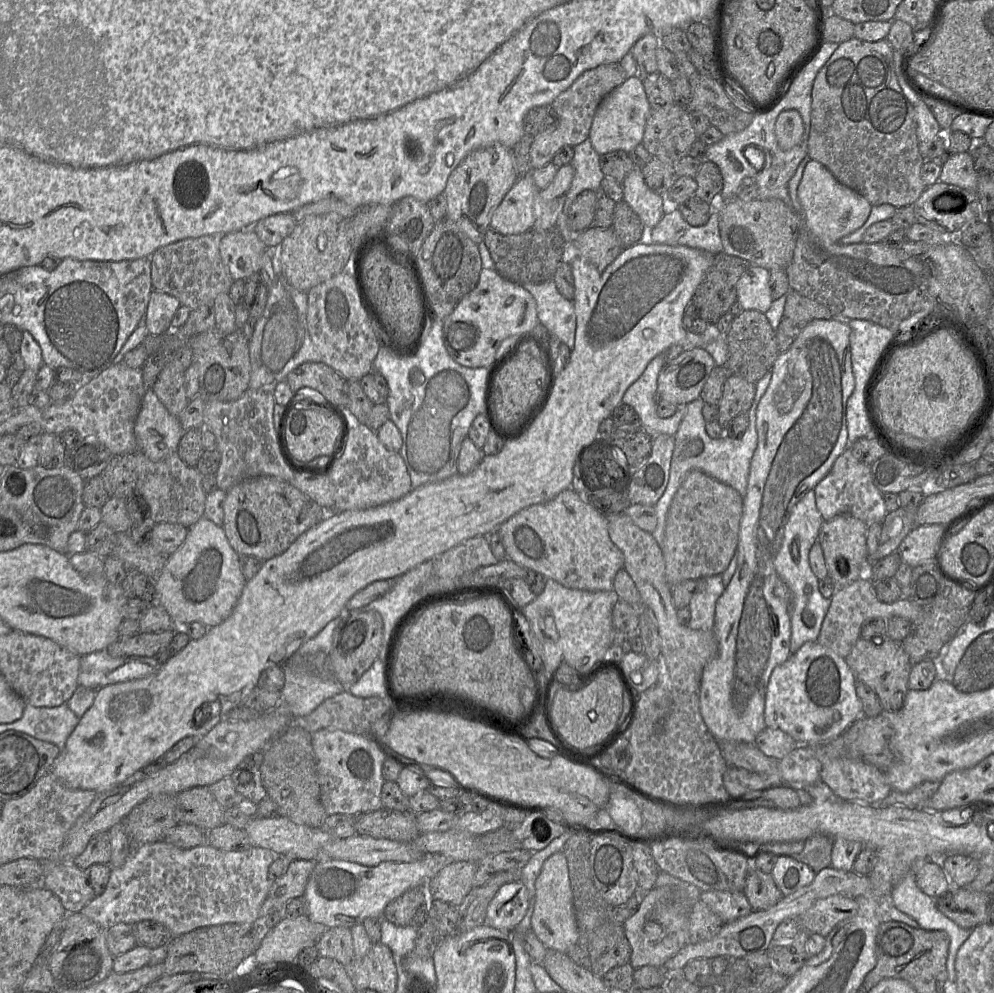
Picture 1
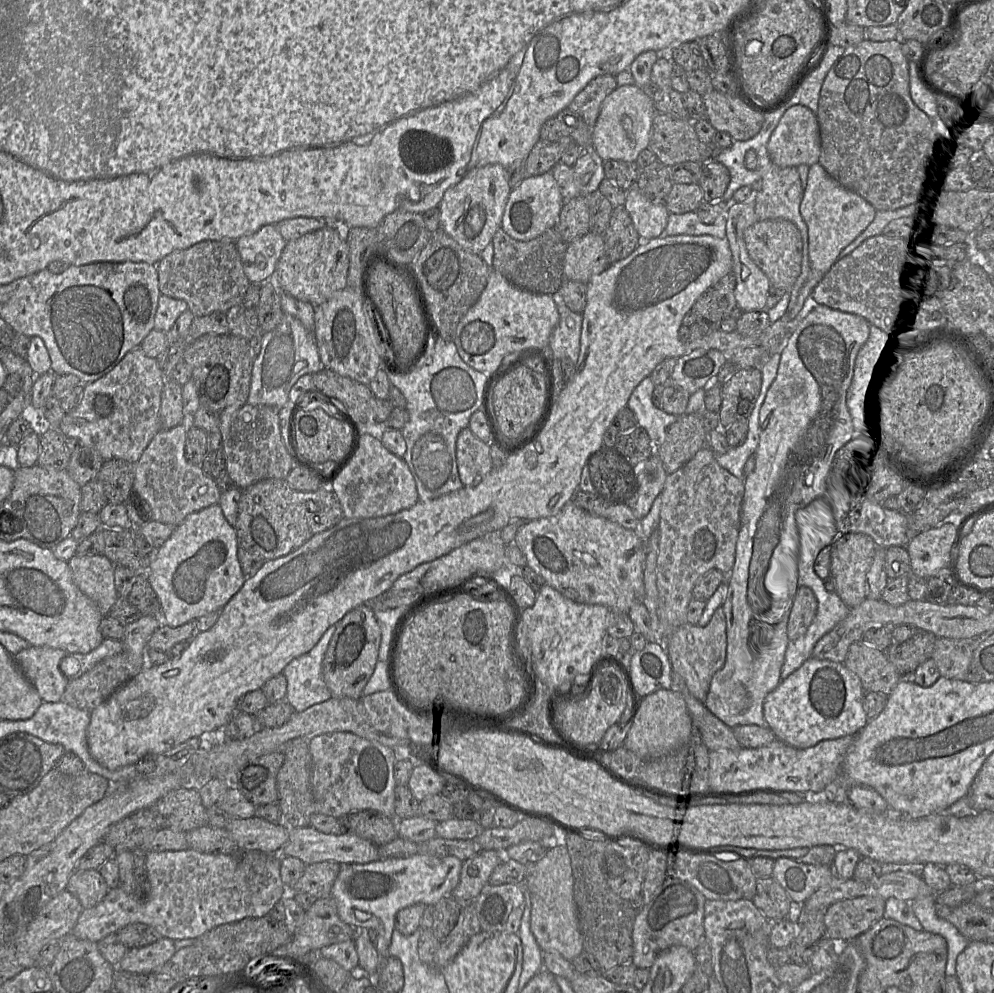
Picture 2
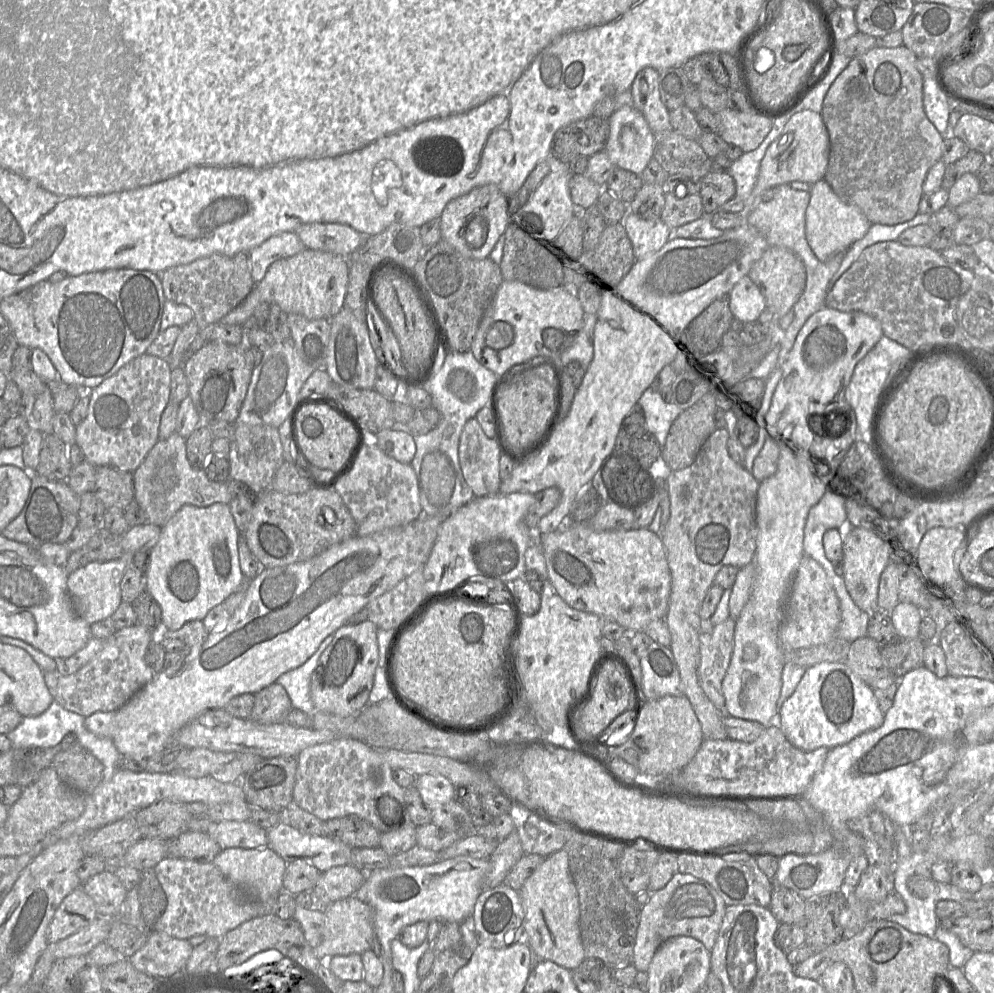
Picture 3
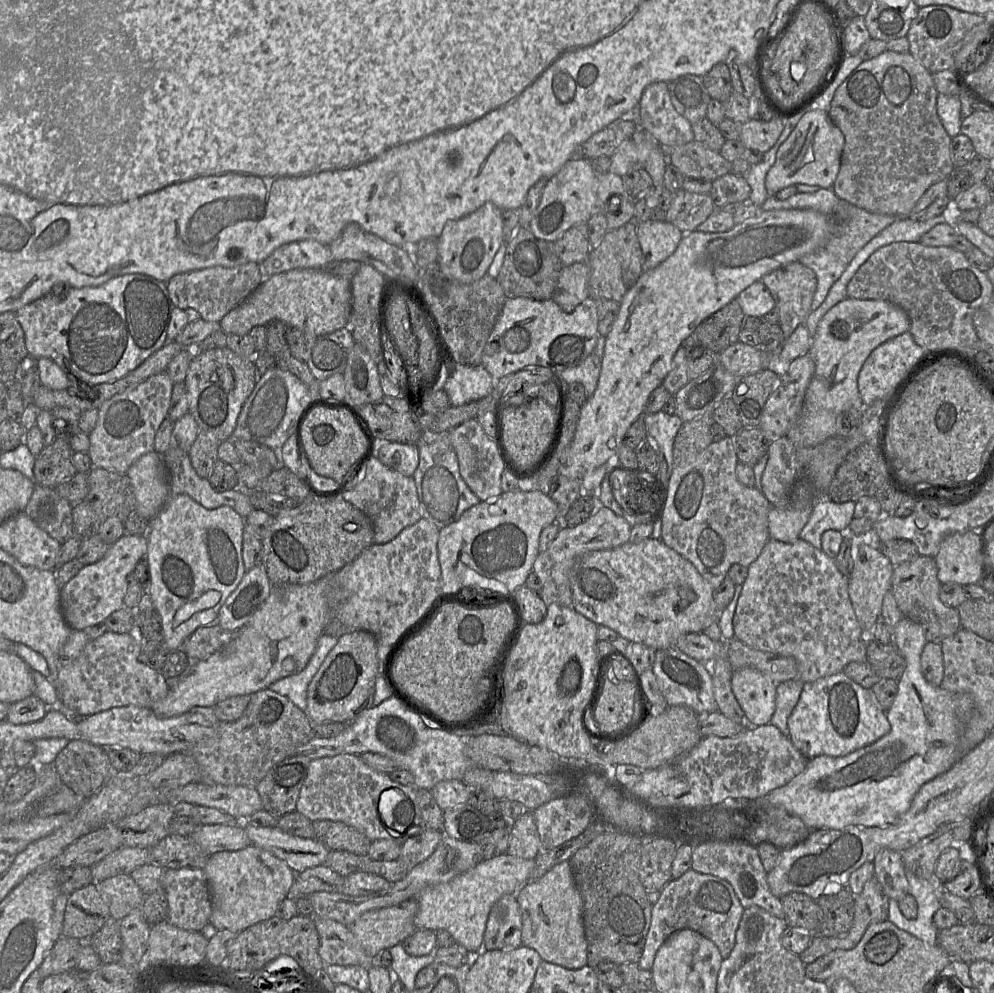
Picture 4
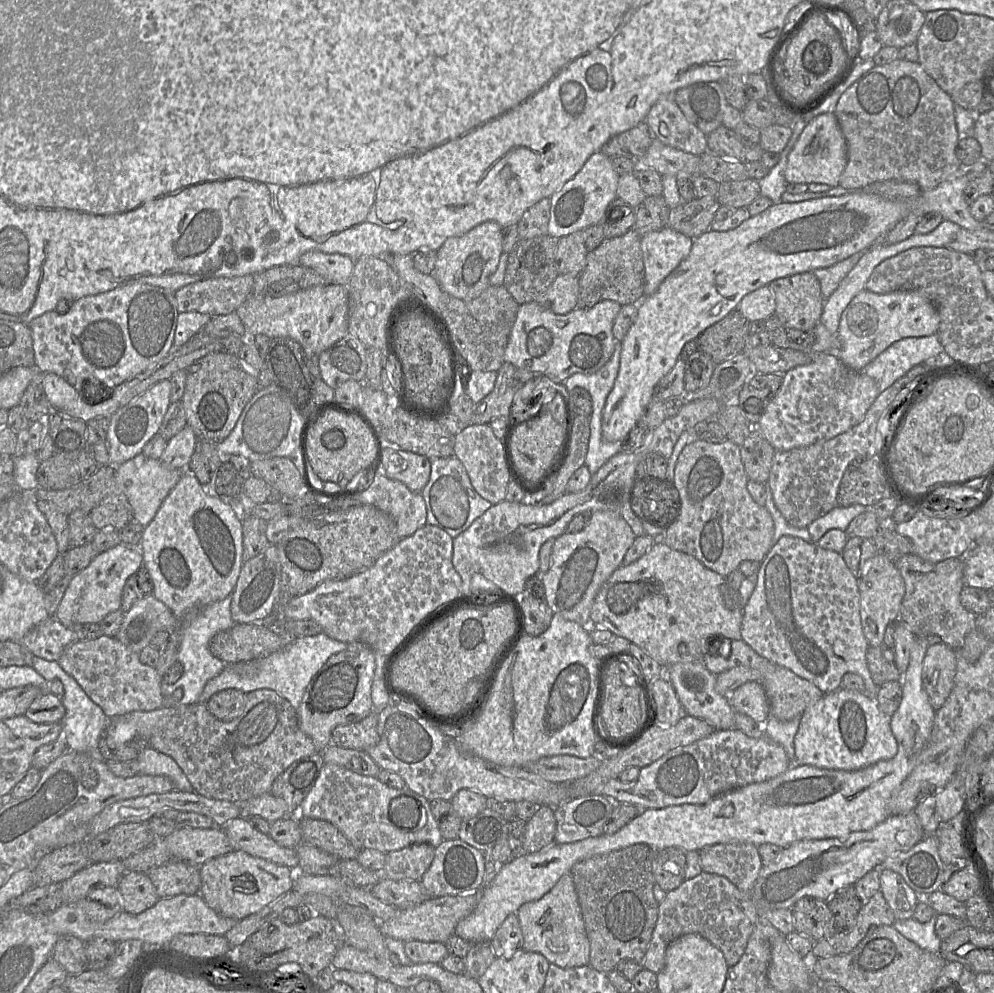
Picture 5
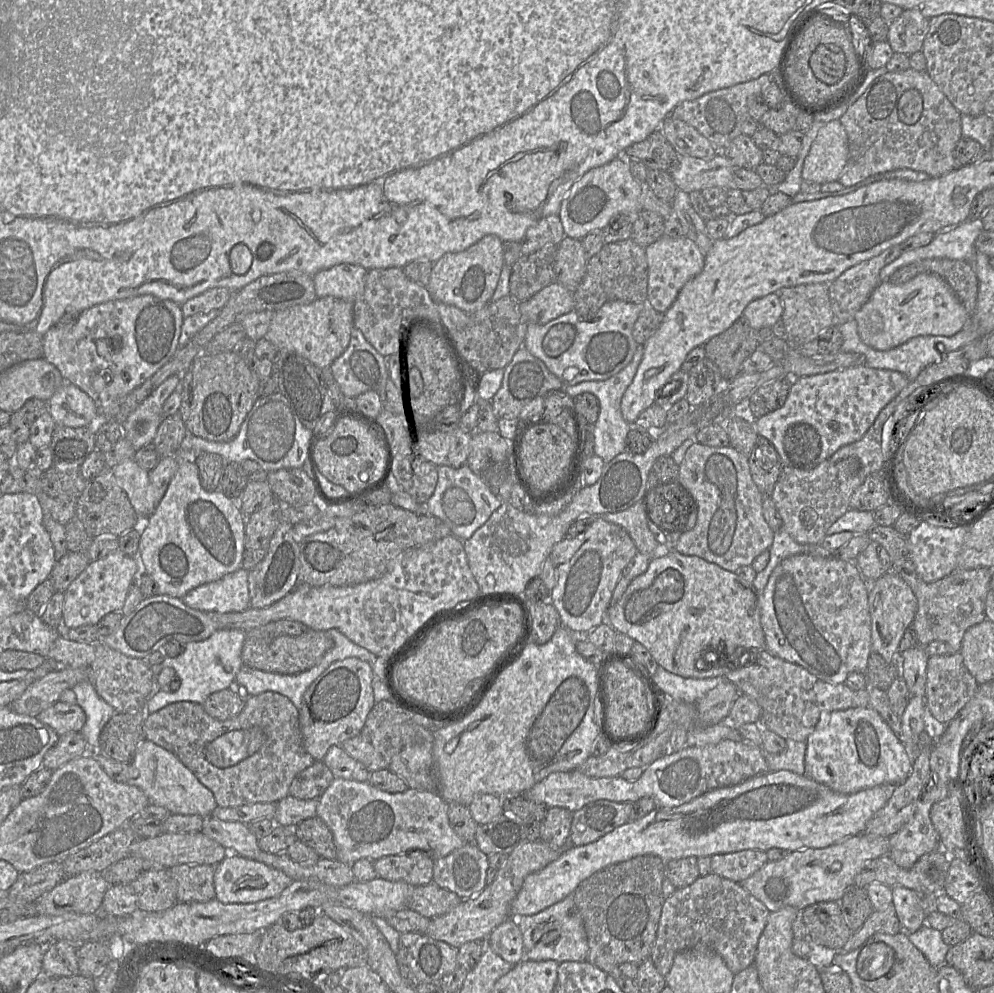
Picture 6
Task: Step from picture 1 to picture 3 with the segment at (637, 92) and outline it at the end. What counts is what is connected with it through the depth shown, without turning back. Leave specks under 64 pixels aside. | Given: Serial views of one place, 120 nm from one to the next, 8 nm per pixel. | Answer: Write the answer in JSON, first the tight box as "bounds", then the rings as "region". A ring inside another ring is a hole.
{"bounds":[603,105,655,174],"region":[[[623,105],[614,111],[608,120],[610,129],[603,151],[606,151],[615,167],[642,174],[654,156],[655,149],[655,134],[644,115],[633,105]]]}

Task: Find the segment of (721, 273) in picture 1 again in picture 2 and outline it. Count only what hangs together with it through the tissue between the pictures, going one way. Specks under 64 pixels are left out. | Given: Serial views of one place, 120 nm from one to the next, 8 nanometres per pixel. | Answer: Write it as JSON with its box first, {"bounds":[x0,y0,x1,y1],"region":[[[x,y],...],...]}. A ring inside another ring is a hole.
{"bounds":[691,273,736,335],"region":[[[729,273],[704,292],[694,303],[691,311],[696,323],[701,326],[706,335],[720,330],[723,320],[730,317],[736,307],[735,287],[735,276]]]}

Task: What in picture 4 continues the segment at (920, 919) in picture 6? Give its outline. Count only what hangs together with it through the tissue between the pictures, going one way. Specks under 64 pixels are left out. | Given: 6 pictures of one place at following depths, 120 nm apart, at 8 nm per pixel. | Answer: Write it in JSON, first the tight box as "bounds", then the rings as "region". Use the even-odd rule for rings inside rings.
{"bounds":[873,849,909,901],"region":[[[882,849],[876,854],[873,863],[875,877],[891,900],[898,901],[909,894],[909,884],[901,852]]]}

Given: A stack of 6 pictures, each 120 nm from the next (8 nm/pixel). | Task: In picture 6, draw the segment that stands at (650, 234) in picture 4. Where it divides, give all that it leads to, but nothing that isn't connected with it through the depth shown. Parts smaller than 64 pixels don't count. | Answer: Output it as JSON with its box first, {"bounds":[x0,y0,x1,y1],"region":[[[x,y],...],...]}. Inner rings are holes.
{"bounds":[645,236,705,314],"region":[[[662,236],[645,248],[647,261],[647,303],[657,312],[665,314],[676,300],[681,289],[704,268],[705,255],[687,237]]]}

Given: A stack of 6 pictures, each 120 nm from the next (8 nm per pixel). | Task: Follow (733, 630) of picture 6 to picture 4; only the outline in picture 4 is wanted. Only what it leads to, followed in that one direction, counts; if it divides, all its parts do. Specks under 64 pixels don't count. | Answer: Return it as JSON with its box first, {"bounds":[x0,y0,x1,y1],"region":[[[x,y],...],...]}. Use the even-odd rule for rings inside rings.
{"bounds":[569,537,722,651],"region":[[[651,537],[581,556],[569,572],[569,581],[574,610],[598,626],[603,625],[616,631],[631,643],[641,643],[655,651],[675,647],[682,635],[703,633],[710,625],[718,623],[722,613],[714,603],[714,589],[695,566],[662,540]]]}

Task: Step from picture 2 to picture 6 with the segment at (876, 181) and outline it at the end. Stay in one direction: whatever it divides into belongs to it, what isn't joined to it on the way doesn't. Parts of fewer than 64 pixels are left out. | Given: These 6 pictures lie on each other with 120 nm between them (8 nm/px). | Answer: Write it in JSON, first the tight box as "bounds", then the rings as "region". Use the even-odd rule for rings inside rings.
{"bounds":[838,68,962,187],"region":[[[912,68],[887,72],[876,78],[841,116],[849,145],[847,165],[838,181],[844,187],[853,186],[866,178],[898,169],[924,172],[932,178],[943,176],[959,167],[955,148],[962,137],[961,115],[927,72]]]}

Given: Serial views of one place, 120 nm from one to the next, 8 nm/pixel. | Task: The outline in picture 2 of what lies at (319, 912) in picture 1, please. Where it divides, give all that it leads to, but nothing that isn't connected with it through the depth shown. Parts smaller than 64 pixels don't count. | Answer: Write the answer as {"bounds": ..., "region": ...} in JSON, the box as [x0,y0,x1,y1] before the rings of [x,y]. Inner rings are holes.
{"bounds":[331,854,463,968],"region":[[[416,854],[406,858],[379,859],[367,864],[340,864],[339,874],[332,886],[331,897],[337,904],[340,919],[356,930],[374,929],[378,934],[376,949],[380,955],[380,968],[384,959],[389,957],[388,949],[395,929],[397,913],[409,906],[423,904],[434,906],[442,898],[450,897],[457,886],[463,861],[456,857],[434,857]]]}

